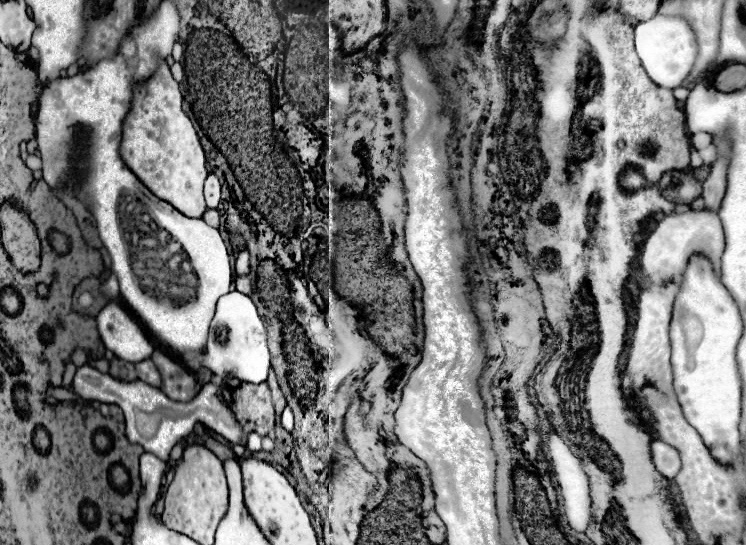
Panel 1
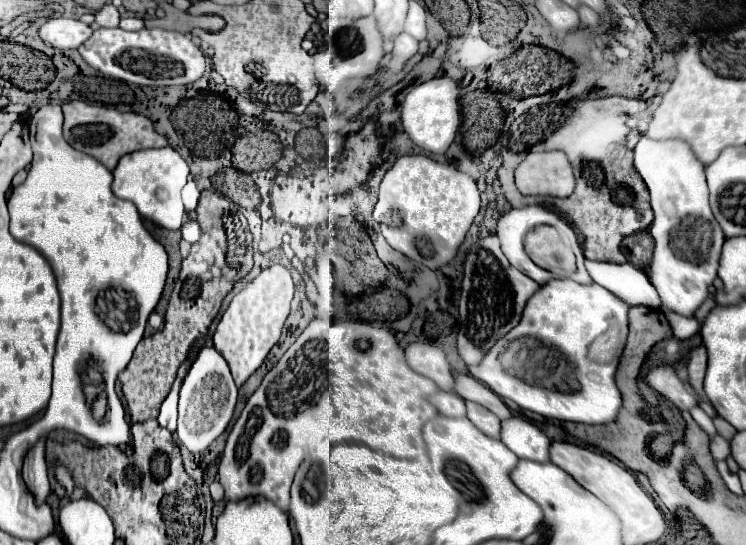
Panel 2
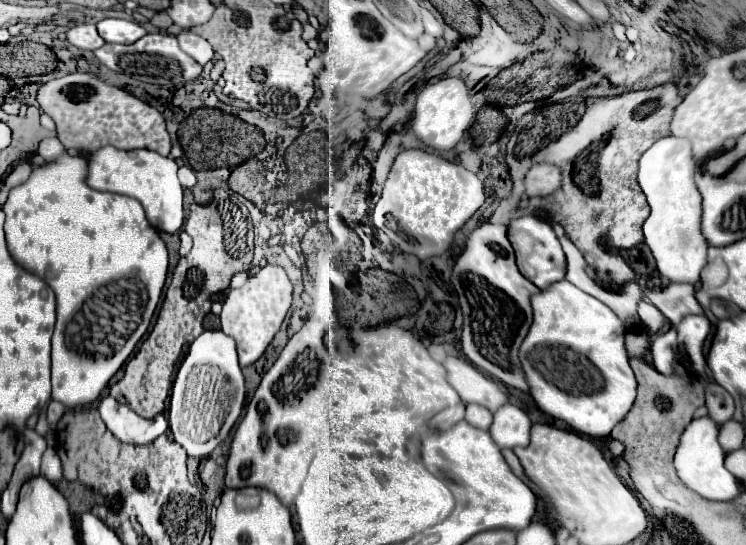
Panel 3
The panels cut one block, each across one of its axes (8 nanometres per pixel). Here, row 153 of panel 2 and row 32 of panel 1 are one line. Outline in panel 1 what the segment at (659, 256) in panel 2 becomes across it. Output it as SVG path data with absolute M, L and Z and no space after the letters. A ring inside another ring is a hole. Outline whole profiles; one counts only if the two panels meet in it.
M654 16L650 20L638 22L634 28L634 36L636 36L636 52L646 72L656 84L664 88L676 88L686 80L696 58L696 36L692 34L688 22L684 22L682 18Z

